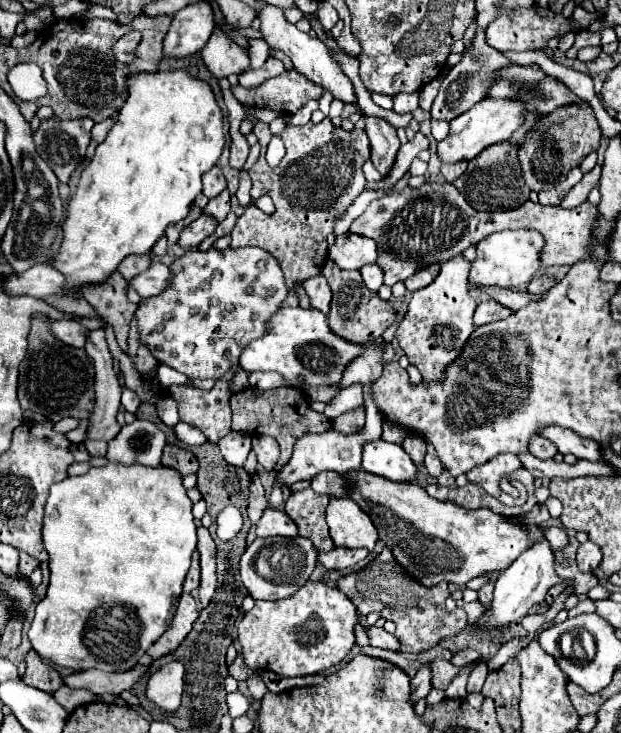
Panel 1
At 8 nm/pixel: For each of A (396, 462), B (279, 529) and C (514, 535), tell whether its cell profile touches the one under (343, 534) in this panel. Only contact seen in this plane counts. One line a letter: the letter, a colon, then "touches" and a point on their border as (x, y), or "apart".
A: apart
B: apart
C: touches (367, 514)

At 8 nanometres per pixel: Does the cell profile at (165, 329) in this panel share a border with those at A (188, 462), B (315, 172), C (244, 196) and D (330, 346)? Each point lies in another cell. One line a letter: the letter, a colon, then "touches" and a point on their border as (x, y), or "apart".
A: apart
B: touches (276, 259)
C: apart
D: touches (259, 337)

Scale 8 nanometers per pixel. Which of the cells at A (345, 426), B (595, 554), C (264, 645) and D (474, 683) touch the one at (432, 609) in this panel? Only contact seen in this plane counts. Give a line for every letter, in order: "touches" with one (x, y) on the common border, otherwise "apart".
A: apart
B: apart
C: touches (348, 598)
D: apart

